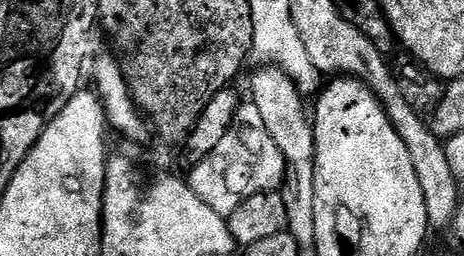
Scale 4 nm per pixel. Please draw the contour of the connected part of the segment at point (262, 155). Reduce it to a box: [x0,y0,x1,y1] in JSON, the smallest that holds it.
[186,101,284,217]

